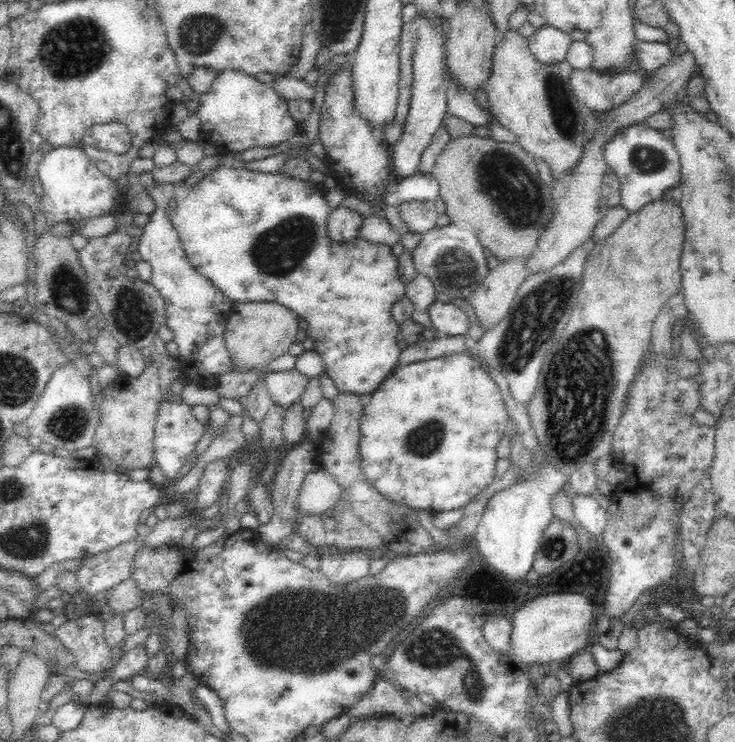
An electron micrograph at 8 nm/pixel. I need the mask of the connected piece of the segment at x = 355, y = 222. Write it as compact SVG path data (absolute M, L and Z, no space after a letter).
M341 204L329 212L326 231L332 241L345 243L357 237L364 218L362 214Z

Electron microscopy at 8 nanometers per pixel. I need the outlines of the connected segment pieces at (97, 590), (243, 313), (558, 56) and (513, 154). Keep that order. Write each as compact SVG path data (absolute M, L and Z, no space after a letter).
M135 534L133 539L114 546L112 550L80 558L82 564L75 572L78 588L96 599L113 586L130 578L134 556L140 550L143 540L144 538Z
M237 302L233 304L232 317L227 323L225 334L226 349L232 355L232 365L234 372L246 372L256 370L260 367L266 367L272 360L278 356L288 353L288 348L296 342L298 332L299 317L289 310L286 306L276 302Z
M542 25L536 32L527 38L529 50L538 62L545 65L554 65L567 59L567 53L572 37L558 28Z
M476 135L450 138L440 151L430 174L439 182L439 197L445 202L450 222L472 228L480 245L499 262L510 258L525 260L536 250L537 238L553 214L552 184L539 179L532 155L517 143L499 142L491 136Z

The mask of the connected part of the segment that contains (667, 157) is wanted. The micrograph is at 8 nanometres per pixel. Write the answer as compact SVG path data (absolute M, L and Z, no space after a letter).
M644 119L634 126L628 126L604 144L604 161L620 181L621 205L631 213L638 212L649 202L662 199L666 190L673 188L677 193L679 191L681 162L671 129L650 128Z

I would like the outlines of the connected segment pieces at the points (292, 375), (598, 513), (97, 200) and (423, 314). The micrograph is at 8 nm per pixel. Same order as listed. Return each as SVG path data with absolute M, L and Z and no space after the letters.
M296 369L289 371L273 371L265 378L267 392L274 403L286 410L300 401L306 391L309 376Z
M592 495L571 496L572 508L578 525L586 528L592 535L603 535L607 523L607 510L600 507Z
M60 146L44 154L37 166L37 175L42 183L43 193L38 198L38 208L52 227L58 222L73 222L81 225L94 216L104 216L119 212L123 208L113 207L116 196L121 193L118 183L108 178L77 146Z
M416 273L416 276L412 278L412 282L405 288L405 292L405 297L414 306L413 314L411 315L413 321L420 323L430 331L435 331L428 315L428 308L436 301L435 295L437 294L431 279L424 274Z

